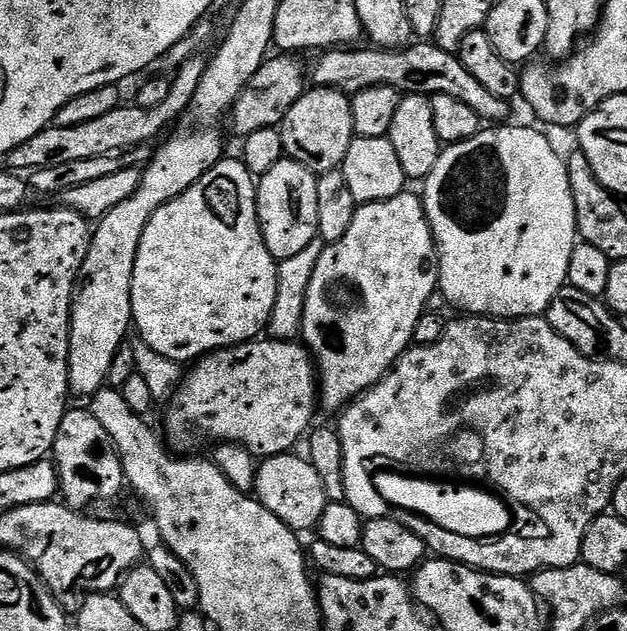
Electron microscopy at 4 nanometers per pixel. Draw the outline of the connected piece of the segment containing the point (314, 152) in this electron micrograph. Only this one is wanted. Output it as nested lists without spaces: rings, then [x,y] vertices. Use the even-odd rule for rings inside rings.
[[[315,86],[304,92],[301,98],[297,98],[297,102],[293,102],[289,114],[285,114],[281,125],[284,153],[290,159],[301,162],[301,166],[305,166],[310,172],[316,174],[342,169],[345,154],[349,150],[351,141],[356,137],[351,101],[352,97],[348,93],[339,92],[335,88]]]

